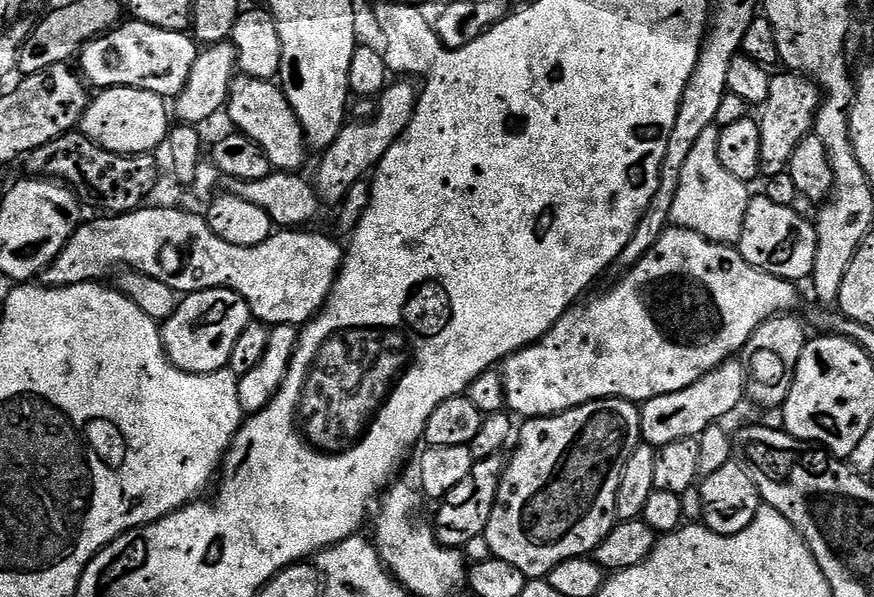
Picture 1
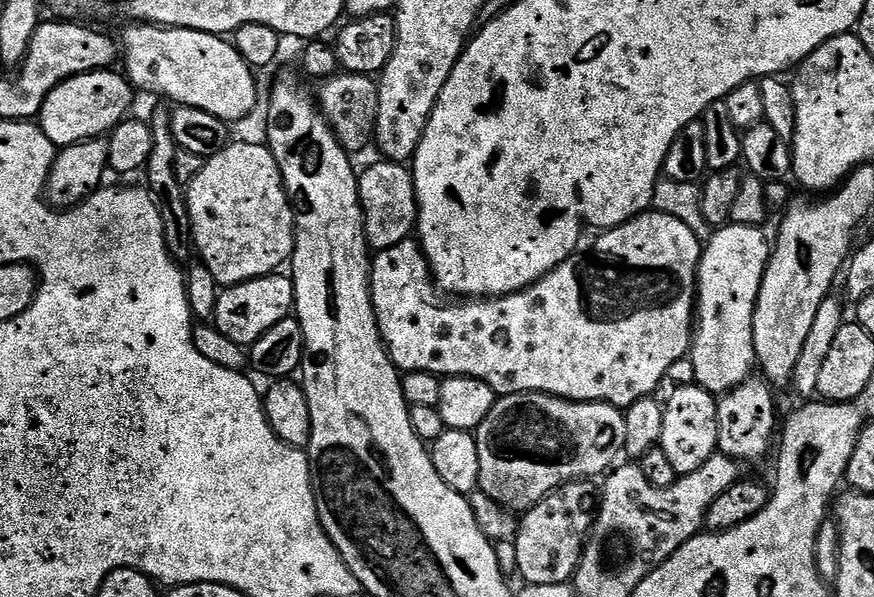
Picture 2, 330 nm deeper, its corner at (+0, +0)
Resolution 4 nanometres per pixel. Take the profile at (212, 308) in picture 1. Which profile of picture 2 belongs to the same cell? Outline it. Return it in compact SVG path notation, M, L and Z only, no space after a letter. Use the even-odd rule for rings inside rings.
M273 274L271 276L260 276L256 280L247 280L241 284L234 284L225 287L221 291L216 303L216 319L214 327L230 342L238 342L245 346L250 346L270 326L278 326L293 311L296 302L296 291L292 288L292 281L287 275Z

